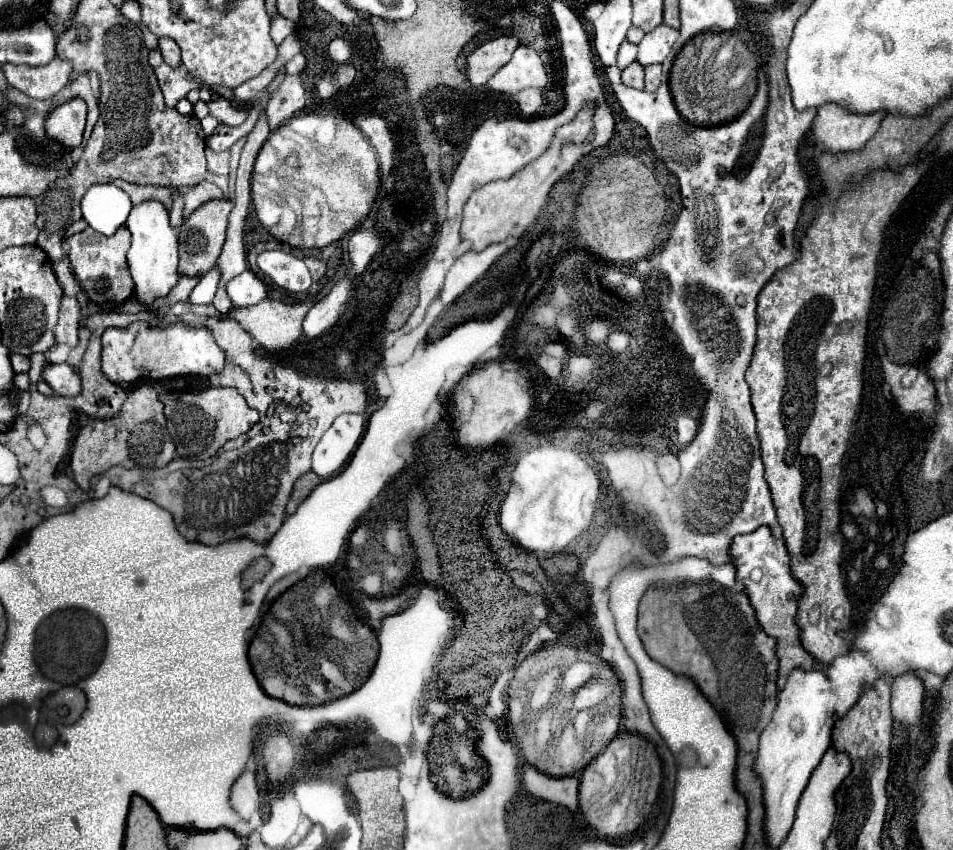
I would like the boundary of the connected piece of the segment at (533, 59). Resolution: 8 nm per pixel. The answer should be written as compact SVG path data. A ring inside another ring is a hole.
M518 46L518 52L514 52L512 60L488 80L486 88L516 94L524 88L544 88L546 80L546 68L540 60L540 54L528 46Z

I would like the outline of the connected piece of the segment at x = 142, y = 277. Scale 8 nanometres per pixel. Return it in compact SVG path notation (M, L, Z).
M156 200L136 204L128 216L126 228L132 234L132 246L128 250L128 270L136 284L134 298L138 302L146 304L148 312L154 314L154 310L152 310L154 300L166 298L180 278L180 274L178 274L178 240L176 240L174 230L170 228L166 208Z

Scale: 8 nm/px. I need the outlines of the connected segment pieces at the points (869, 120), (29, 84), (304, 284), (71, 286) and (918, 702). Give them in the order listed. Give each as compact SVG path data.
M824 104L818 108L810 134L814 146L822 152L858 152L876 134L882 118L884 112L874 112L870 116L852 116L836 104Z
M58 56L44 66L6 64L2 66L2 70L6 74L6 80L14 88L38 100L46 100L58 94L70 82L70 76L72 76L70 60L62 60Z
M280 250L258 254L258 268L288 292L304 292L312 284L312 276L304 260Z
M64 258L60 262L54 262L54 272L56 272L56 278L58 278L58 284L62 286L64 294L66 296L74 296L78 292L78 282L70 270L70 262Z
M906 672L892 682L892 716L906 726L918 724L922 714L924 686L914 672Z

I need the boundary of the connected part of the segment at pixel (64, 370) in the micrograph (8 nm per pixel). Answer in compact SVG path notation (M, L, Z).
M50 364L42 378L60 396L78 396L82 390L80 374L70 364Z

